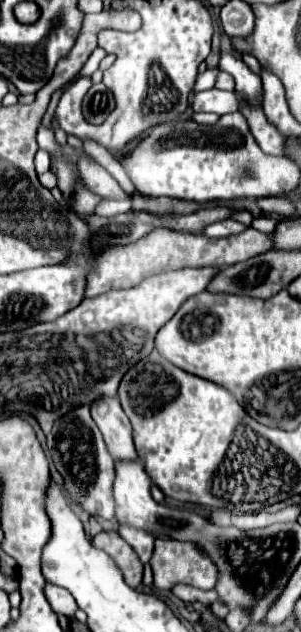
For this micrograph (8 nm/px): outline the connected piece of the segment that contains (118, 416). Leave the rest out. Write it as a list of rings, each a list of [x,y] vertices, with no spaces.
[[[99,397],[91,403],[91,417],[109,445],[113,459],[137,459],[131,437],[131,423],[117,397]]]

